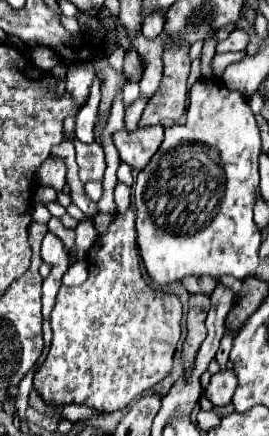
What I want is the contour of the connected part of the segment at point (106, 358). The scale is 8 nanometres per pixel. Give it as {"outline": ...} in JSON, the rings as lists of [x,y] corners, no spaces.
{"outline":[[[129,206],[125,214],[115,214],[113,222],[109,224],[109,228],[105,230],[105,234],[99,234],[97,240],[93,242],[93,246],[89,248],[87,252],[87,264],[89,264],[89,278],[81,284],[81,286],[73,286],[73,288],[61,288],[59,294],[57,294],[57,304],[51,312],[51,328],[53,328],[53,338],[51,338],[51,350],[47,354],[47,360],[43,362],[41,370],[35,374],[33,378],[33,388],[35,392],[41,396],[41,400],[45,404],[51,404],[51,406],[63,406],[63,404],[85,404],[89,408],[95,408],[95,410],[105,410],[105,412],[115,412],[115,410],[123,410],[125,406],[129,406],[129,402],[140,395],[145,390],[155,386],[157,383],[163,380],[165,376],[169,376],[173,365],[173,354],[175,354],[175,346],[177,346],[177,340],[181,336],[181,314],[183,314],[183,308],[181,308],[181,302],[175,294],[167,294],[163,290],[157,290],[157,288],[151,288],[143,276],[141,276],[141,270],[139,270],[139,258],[137,258],[137,244],[135,244],[135,208]]]}

